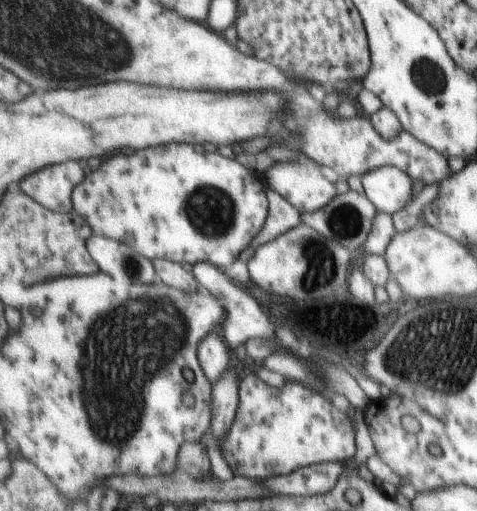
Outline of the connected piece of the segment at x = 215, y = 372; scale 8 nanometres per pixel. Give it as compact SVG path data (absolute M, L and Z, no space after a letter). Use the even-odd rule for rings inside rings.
M216 329L200 341L199 356L202 368L212 383L215 383L233 362L233 355L229 354L223 334Z

